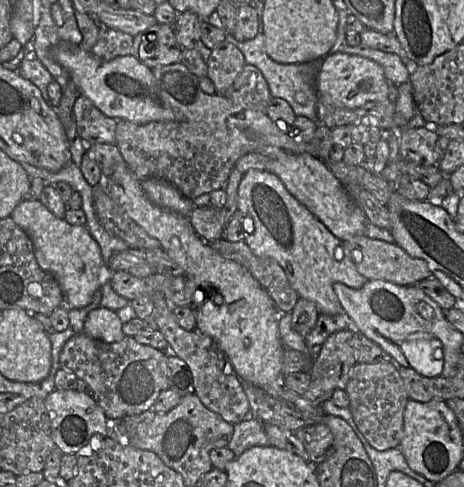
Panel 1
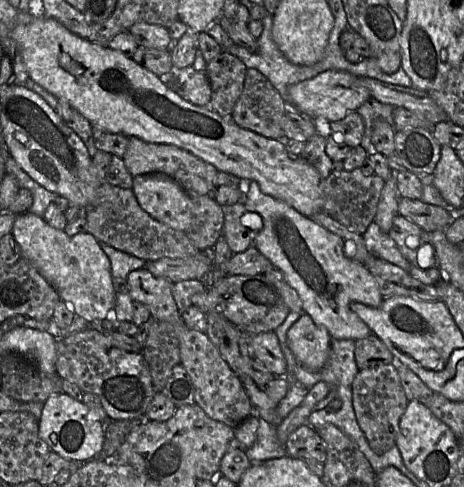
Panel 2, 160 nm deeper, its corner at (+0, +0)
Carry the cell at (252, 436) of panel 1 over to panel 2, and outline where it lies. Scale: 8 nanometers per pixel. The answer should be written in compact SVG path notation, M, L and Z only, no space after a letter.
M260 419L255 443L244 449L250 461L265 461L287 455L285 445L277 438L276 426Z

